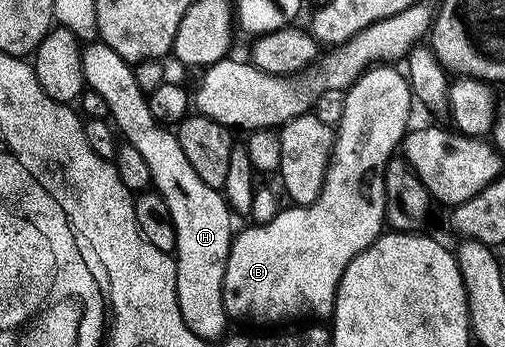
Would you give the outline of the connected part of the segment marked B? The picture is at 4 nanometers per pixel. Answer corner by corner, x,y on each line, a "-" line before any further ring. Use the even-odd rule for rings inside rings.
370,66
344,93
345,105
341,108
341,121
335,124
333,138
333,151
329,156
329,164
326,166
325,181
322,190
313,204
305,207
289,206
289,209
281,210
270,224
253,224
236,233
233,237
233,245
227,258
227,270
223,274
223,306
226,317
237,320
293,320
296,316
325,316
332,317
333,305
337,303
337,288
341,285
343,274
347,266
363,250
367,250
382,235
385,224
385,166
394,159
399,145
405,139
407,129
410,127
409,111
415,108
413,91
409,87
406,73
396,72
393,66

